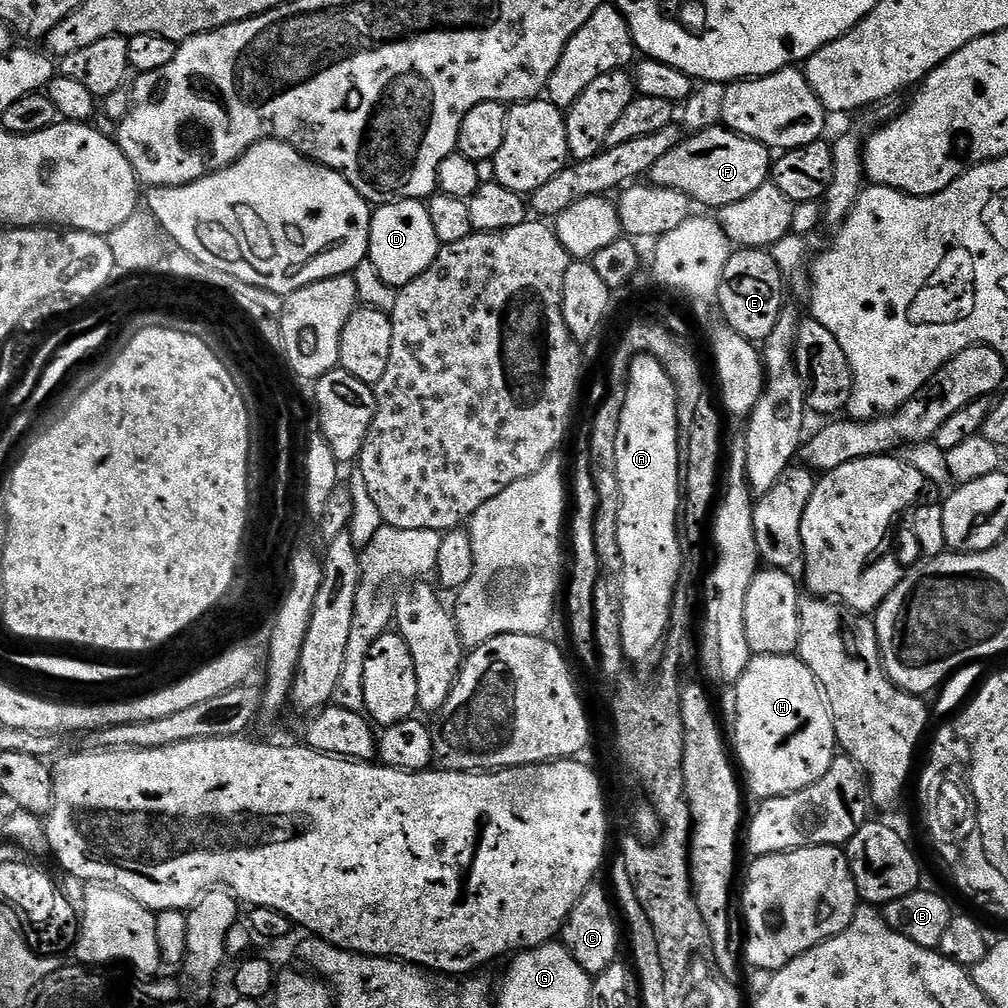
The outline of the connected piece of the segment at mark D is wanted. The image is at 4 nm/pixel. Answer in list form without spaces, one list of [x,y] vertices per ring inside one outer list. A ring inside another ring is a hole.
[[[396,200],[392,204],[381,204],[373,211],[367,259],[378,266],[378,274],[399,290],[414,278],[418,278],[434,262],[441,250],[438,234],[430,223],[427,203],[418,200]]]

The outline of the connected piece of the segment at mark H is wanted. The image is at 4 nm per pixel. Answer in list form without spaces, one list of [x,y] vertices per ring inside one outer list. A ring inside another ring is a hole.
[[[796,654],[791,656],[753,656],[748,661],[746,670],[740,675],[739,680],[735,681],[734,688],[736,688],[736,748],[734,744],[734,756],[738,764],[738,759],[740,759],[741,765],[739,764],[739,767],[742,772],[742,767],[744,767],[744,772],[748,775],[747,791],[749,788],[756,795],[756,798],[769,800],[775,796],[794,794],[798,790],[806,790],[810,786],[814,786],[818,782],[818,778],[822,778],[826,774],[826,770],[830,770],[830,762],[838,754],[836,735],[832,725],[832,712],[828,708],[827,700],[824,699],[824,693],[820,691],[820,684],[816,681],[816,675],[800,661],[799,655]]]

